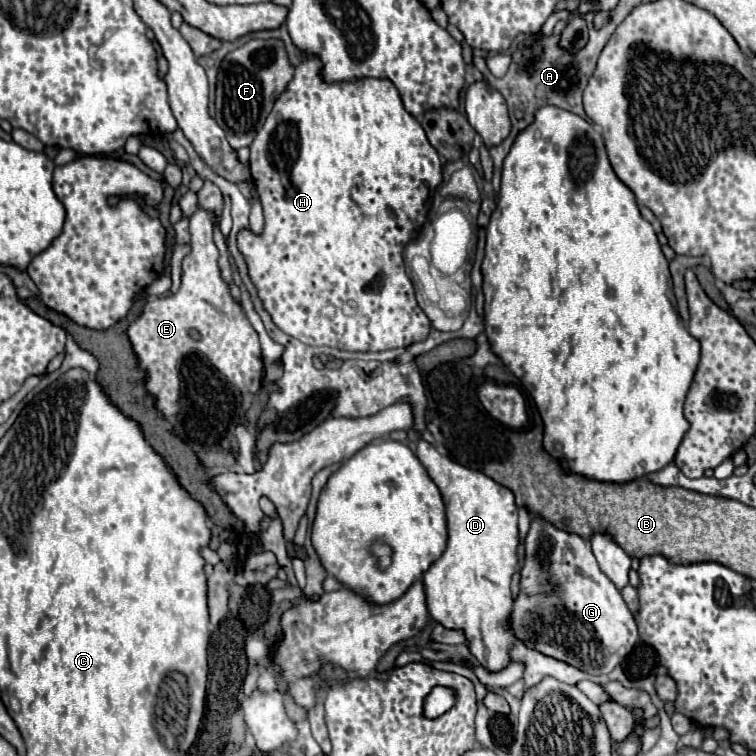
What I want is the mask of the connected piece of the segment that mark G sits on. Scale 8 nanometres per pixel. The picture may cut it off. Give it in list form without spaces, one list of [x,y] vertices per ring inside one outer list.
[[[535,514],[531,518],[531,528],[523,544],[525,544],[525,560],[519,572],[521,586],[509,616],[509,626],[515,638],[521,640],[527,648],[537,650],[549,658],[561,660],[569,666],[575,666],[587,674],[593,676],[609,674],[633,650],[639,636],[631,610],[623,602],[615,584],[599,570],[597,560],[589,548],[589,542],[579,534],[555,528],[549,520]]]

